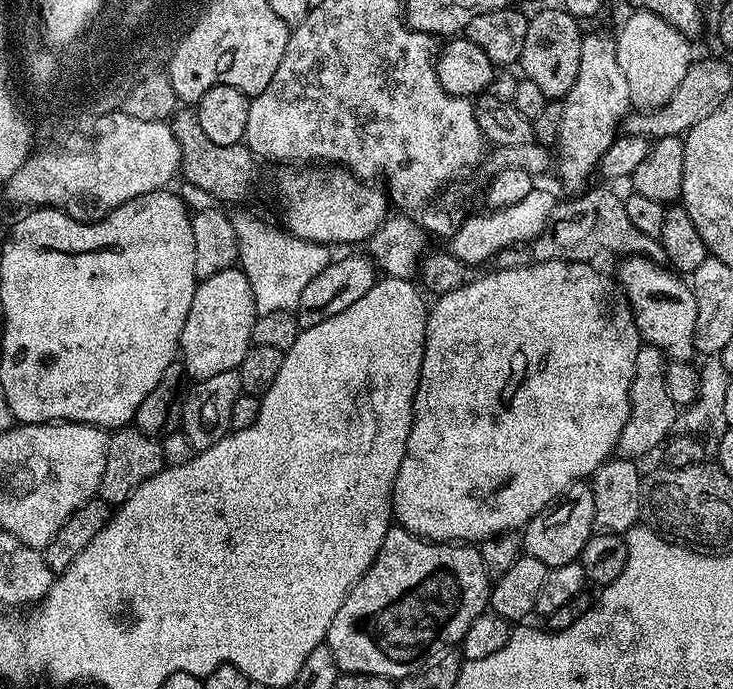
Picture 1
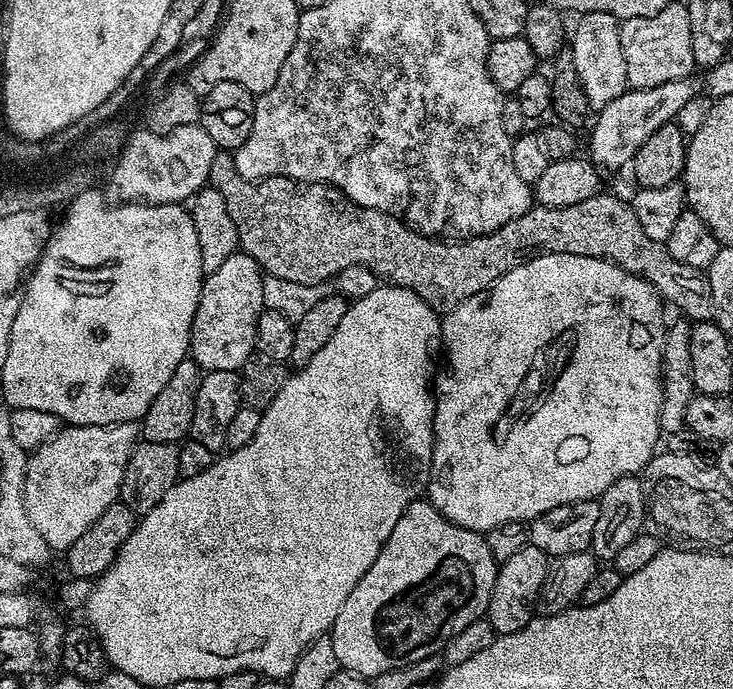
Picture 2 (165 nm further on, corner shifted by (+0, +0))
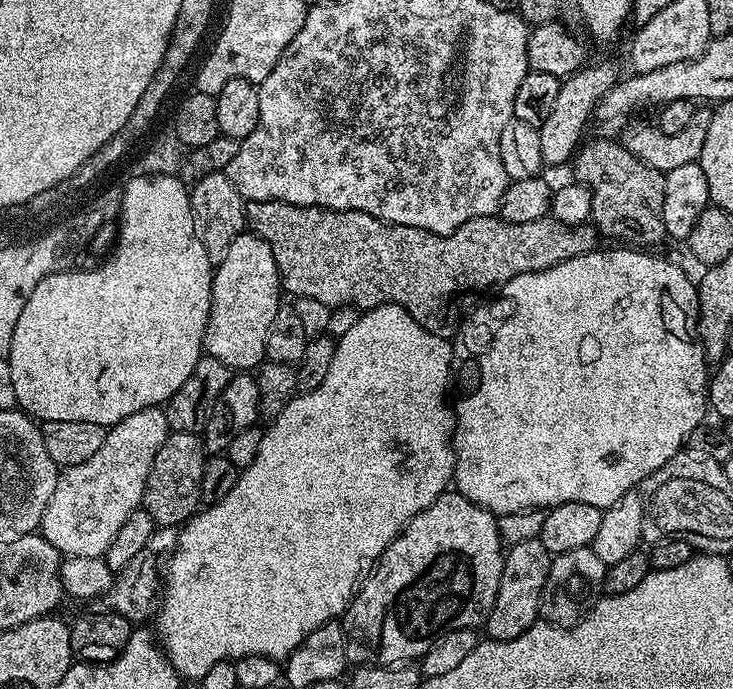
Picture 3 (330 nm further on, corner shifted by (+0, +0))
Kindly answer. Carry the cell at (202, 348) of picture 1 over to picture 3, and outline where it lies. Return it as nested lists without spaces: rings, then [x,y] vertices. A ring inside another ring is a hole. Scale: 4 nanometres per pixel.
[[[251,230],[241,232],[238,238],[234,238],[226,258],[215,265],[212,274],[212,301],[204,331],[204,352],[240,374],[259,368],[266,360],[266,334],[270,334],[270,322],[274,322],[274,314],[278,314],[282,307],[280,296],[282,285],[274,262],[274,250],[270,250],[270,246]]]

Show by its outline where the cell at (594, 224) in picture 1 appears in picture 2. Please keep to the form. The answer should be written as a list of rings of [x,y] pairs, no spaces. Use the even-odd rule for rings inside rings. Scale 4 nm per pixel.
[[[224,150],[216,153],[214,166],[210,166],[208,184],[216,188],[226,201],[226,210],[230,210],[230,218],[234,218],[240,239],[239,247],[250,258],[254,258],[267,275],[286,278],[286,282],[326,284],[335,281],[347,267],[360,264],[389,285],[414,290],[414,294],[418,294],[418,298],[422,298],[422,302],[426,302],[438,314],[447,314],[466,302],[466,298],[485,292],[498,277],[514,270],[514,266],[522,266],[522,262],[542,254],[565,252],[620,264],[630,274],[648,280],[665,305],[672,307],[673,304],[680,311],[679,315],[689,321],[708,322],[714,314],[714,298],[710,298],[707,275],[701,269],[686,266],[686,262],[678,262],[668,247],[650,239],[642,231],[631,203],[624,201],[623,204],[616,196],[601,194],[586,198],[586,202],[578,202],[578,206],[565,208],[534,206],[526,214],[506,222],[506,226],[490,234],[469,236],[463,242],[445,242],[424,235],[415,227],[382,210],[363,208],[330,184],[303,185],[295,180],[287,180],[285,176],[267,176],[264,180],[242,178],[236,169],[235,159]]]

